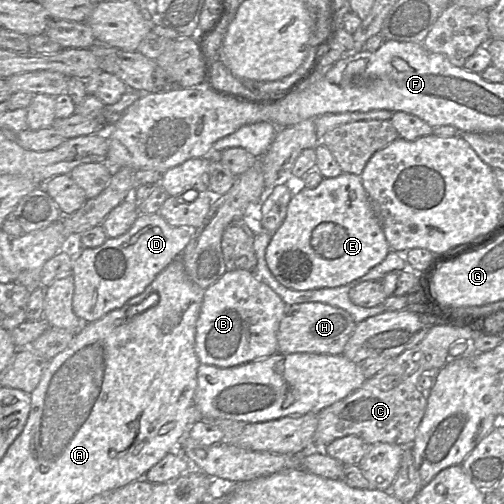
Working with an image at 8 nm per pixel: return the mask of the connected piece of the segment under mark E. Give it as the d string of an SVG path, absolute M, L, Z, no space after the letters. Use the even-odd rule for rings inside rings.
M343 172L337 177L324 177L317 187L304 187L292 195L285 219L272 234L265 258L270 271L282 285L293 290L311 290L346 285L382 262L389 251L360 176Z

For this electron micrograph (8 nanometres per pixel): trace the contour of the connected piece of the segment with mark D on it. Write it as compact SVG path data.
M159 213L140 214L125 234L108 238L99 247L85 248L71 269L74 279L72 308L81 319L81 325L101 319L141 294L159 273L180 258L196 229L170 226Z

